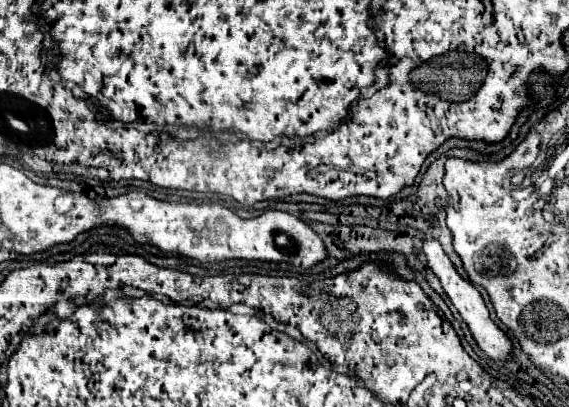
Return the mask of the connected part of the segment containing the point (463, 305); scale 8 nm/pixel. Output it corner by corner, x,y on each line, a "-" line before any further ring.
425,239
425,241
423,241
423,251
425,251
425,255
427,255
429,269
439,277
439,281
441,281
447,297
451,299
451,303
455,305
455,309
459,311
461,319
469,325
469,329
471,329
477,345
479,345
491,359
507,359
509,353
511,353
511,341
509,341
507,335
491,321
489,311
487,311
487,307
485,307
485,301
483,301
483,297
481,297
481,293
475,289
475,285
469,283
467,279
463,279
463,277
457,273
455,265
451,263
451,259
447,257
447,253
443,251
443,247
441,247
441,243
439,243
437,239

